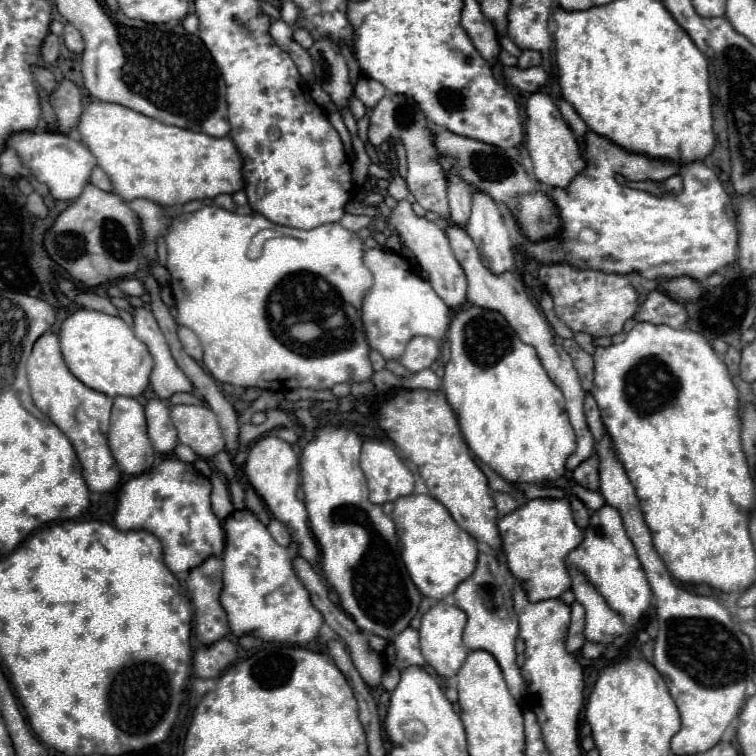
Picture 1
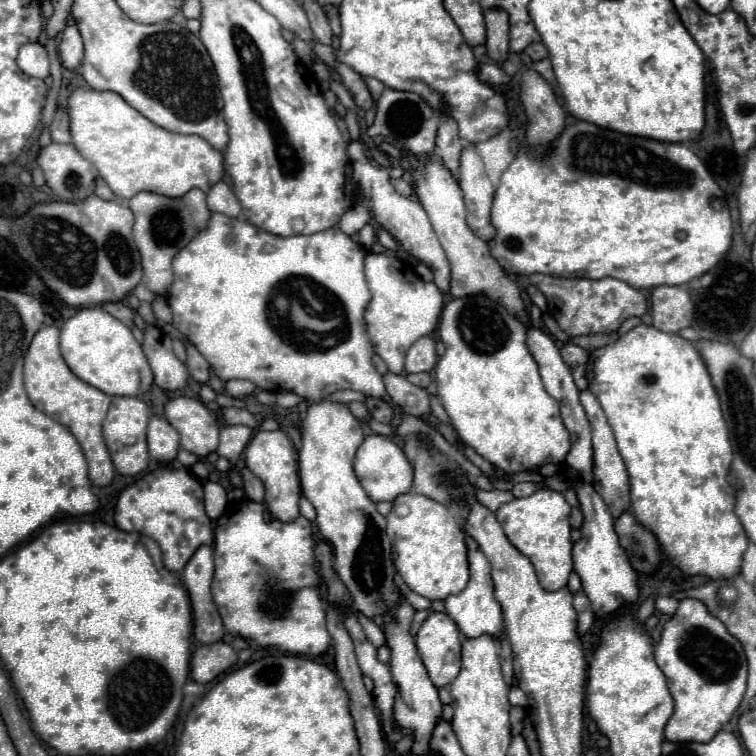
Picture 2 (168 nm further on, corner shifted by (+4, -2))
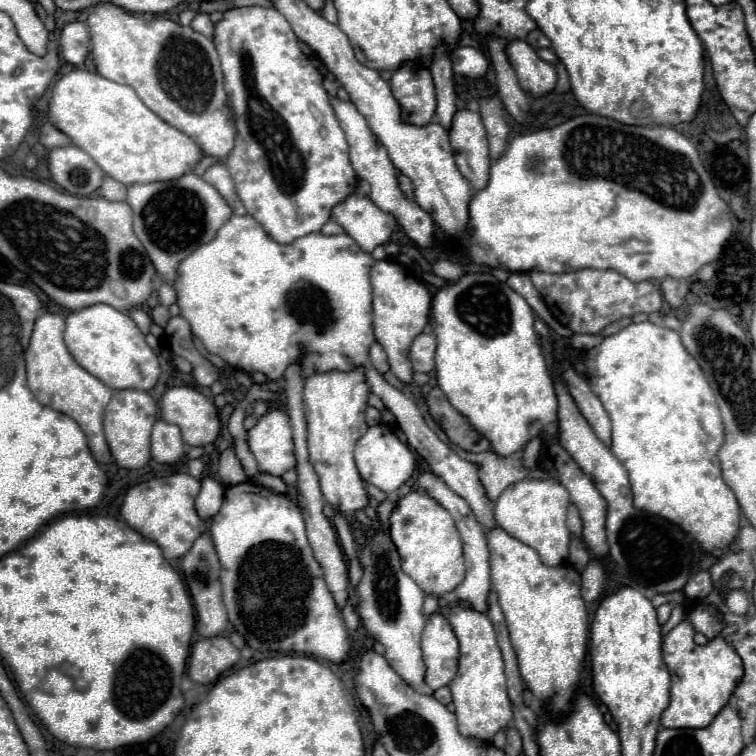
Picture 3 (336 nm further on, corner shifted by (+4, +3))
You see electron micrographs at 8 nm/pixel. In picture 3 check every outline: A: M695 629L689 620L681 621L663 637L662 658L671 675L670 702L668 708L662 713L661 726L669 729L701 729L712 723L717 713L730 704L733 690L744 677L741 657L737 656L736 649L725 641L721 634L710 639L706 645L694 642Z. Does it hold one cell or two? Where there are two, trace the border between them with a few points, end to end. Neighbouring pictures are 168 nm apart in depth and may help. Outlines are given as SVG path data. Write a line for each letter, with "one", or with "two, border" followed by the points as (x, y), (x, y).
A: one

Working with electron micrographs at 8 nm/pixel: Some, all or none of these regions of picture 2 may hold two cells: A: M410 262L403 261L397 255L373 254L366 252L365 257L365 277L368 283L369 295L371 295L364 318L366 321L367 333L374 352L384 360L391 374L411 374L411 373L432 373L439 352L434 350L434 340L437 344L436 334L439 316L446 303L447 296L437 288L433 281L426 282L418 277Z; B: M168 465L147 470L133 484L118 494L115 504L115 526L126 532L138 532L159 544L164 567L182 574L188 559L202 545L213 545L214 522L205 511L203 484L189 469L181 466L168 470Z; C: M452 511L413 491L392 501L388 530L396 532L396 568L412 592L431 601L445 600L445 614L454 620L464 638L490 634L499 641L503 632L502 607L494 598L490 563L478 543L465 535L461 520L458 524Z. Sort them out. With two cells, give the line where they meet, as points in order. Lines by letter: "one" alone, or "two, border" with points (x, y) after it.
A: two, border (433, 335), (422, 335), (409, 347), (404, 357), (405, 373)
B: one
C: two, border (465, 535), (468, 581), (457, 593), (448, 595), (444, 599)

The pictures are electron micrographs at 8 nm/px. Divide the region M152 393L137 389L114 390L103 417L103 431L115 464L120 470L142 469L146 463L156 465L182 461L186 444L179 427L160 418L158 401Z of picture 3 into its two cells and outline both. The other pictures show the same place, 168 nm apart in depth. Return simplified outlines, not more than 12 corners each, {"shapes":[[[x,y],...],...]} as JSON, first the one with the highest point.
{"shapes":[[[114,390],[103,431],[120,470],[151,460],[152,393]],[[160,417],[151,431],[156,465],[182,461],[186,444],[179,427]]]}

